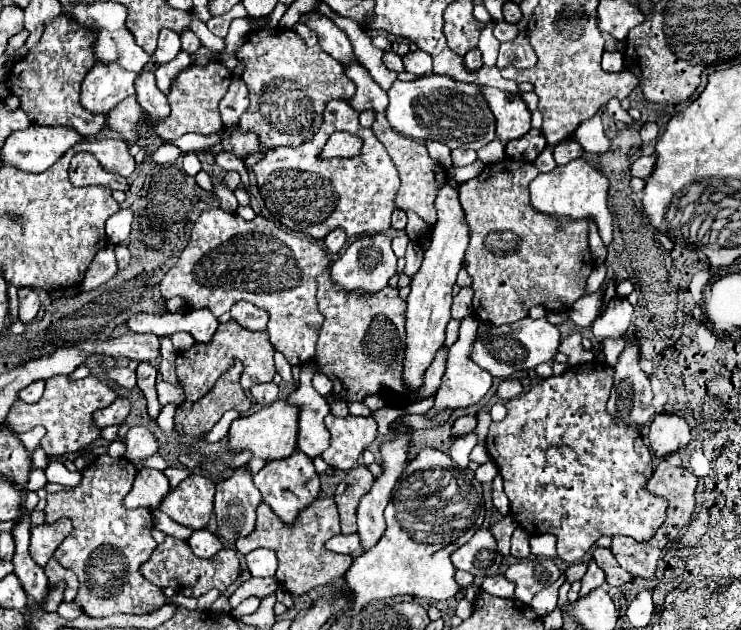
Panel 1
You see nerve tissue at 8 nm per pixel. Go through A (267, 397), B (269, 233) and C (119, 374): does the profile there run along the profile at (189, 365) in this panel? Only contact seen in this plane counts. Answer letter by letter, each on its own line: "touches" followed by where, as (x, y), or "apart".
A: touches (260, 383)
B: touches (270, 341)
C: apart

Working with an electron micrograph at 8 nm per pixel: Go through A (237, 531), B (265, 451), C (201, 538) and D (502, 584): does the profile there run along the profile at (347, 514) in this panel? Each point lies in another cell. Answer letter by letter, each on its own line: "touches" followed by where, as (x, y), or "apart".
A: apart
B: apart
C: apart
D: apart

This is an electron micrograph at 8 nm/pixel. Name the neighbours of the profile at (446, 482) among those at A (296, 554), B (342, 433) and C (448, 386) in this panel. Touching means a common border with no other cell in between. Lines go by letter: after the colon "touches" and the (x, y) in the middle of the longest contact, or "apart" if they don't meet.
A: touches (349, 567)
B: apart
C: apart

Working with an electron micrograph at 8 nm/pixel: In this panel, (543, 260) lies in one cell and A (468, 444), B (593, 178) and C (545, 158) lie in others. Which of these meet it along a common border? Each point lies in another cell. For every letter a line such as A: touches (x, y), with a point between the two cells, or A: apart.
A: apart
B: touches (530, 203)
C: touches (537, 167)

